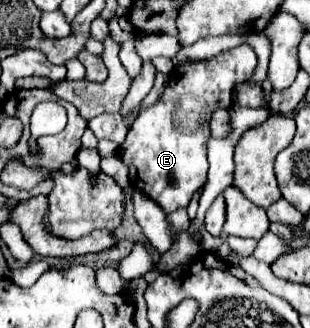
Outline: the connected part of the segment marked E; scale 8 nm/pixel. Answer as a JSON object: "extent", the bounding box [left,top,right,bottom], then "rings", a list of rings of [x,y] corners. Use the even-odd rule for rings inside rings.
{"extent":[119,45,257,213],"rings":[[[239,45],[211,59],[189,61],[179,65],[159,97],[159,101],[141,111],[127,133],[119,157],[129,167],[131,183],[153,197],[165,213],[187,207],[195,189],[207,181],[207,141],[211,137],[209,121],[219,103],[229,103],[233,89],[249,81],[257,67],[257,55],[251,45]]]}

